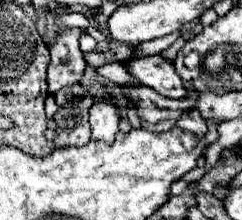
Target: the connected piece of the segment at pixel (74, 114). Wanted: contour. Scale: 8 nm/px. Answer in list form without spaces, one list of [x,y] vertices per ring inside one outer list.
[[[59,108],[53,116],[57,122],[57,134],[55,134],[55,146],[83,146],[91,140],[91,126],[89,126],[89,112],[81,108]]]

